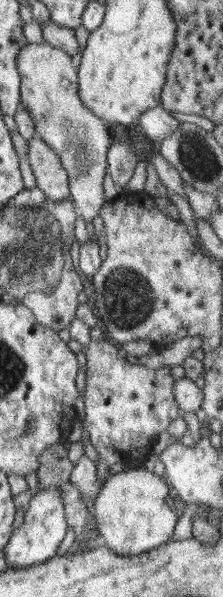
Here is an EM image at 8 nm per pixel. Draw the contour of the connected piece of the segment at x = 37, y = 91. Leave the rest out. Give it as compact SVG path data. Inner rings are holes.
M28 43L17 53L21 75L21 104L35 124L35 137L41 138L60 155L70 173L71 200L85 223L98 220L104 207L103 179L107 175L107 152L113 135L78 94L76 58L49 43Z

